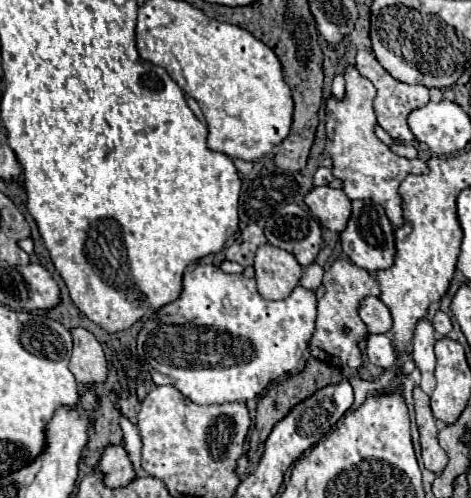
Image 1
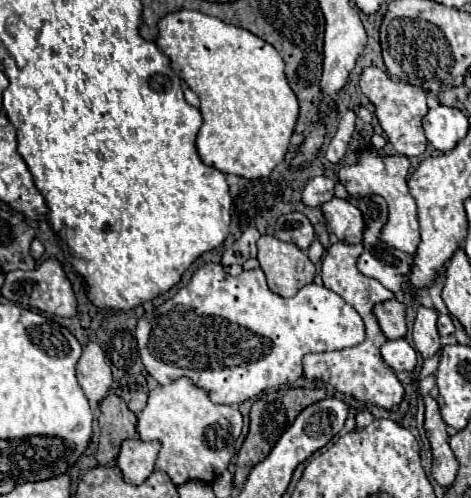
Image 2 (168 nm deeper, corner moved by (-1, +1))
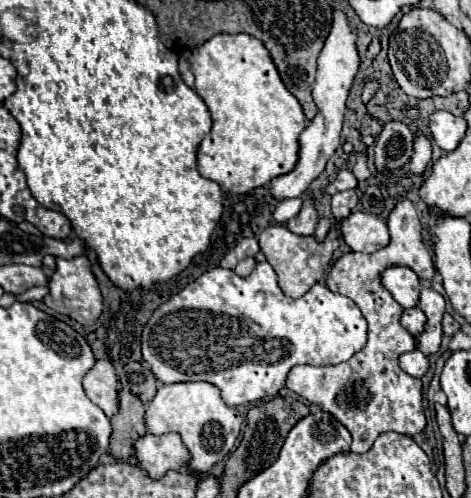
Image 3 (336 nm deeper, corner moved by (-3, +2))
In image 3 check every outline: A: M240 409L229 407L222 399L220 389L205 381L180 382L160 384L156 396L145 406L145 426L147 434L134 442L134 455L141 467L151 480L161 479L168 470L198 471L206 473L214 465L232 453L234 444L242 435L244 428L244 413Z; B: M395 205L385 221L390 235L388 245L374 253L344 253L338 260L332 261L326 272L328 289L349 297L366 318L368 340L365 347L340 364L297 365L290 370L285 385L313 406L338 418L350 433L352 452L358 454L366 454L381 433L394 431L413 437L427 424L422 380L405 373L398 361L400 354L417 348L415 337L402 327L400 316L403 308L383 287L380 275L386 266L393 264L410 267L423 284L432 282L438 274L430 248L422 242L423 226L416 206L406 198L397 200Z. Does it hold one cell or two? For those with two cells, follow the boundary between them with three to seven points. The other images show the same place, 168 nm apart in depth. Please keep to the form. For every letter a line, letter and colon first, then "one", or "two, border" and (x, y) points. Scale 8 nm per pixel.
A: two, border (147, 433), (176, 432), (189, 455), (184, 464), (185, 468)
B: one

